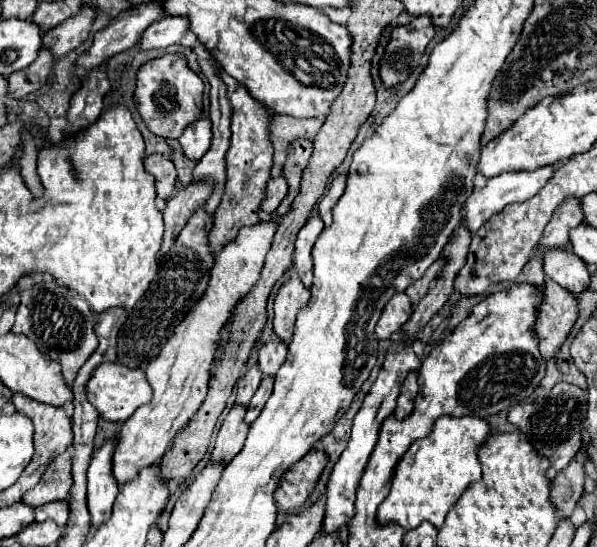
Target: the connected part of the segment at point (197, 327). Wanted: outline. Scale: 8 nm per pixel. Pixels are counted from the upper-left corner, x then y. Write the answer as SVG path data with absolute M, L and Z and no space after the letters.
M263 219L263 223L243 227L237 239L221 249L221 253L215 257L213 267L209 269L209 287L205 289L205 295L197 299L195 307L191 307L185 319L173 329L173 335L167 339L165 347L161 347L157 359L147 365L145 375L147 383L153 389L153 399L147 405L141 405L119 431L119 443L113 457L113 473L119 485L125 485L133 477L137 477L143 467L157 463L171 447L175 435L201 407L207 395L209 379L213 377L211 373L215 351L221 341L221 327L229 321L229 315L233 315L233 307L257 283L265 253L271 247L275 231L277 223Z

